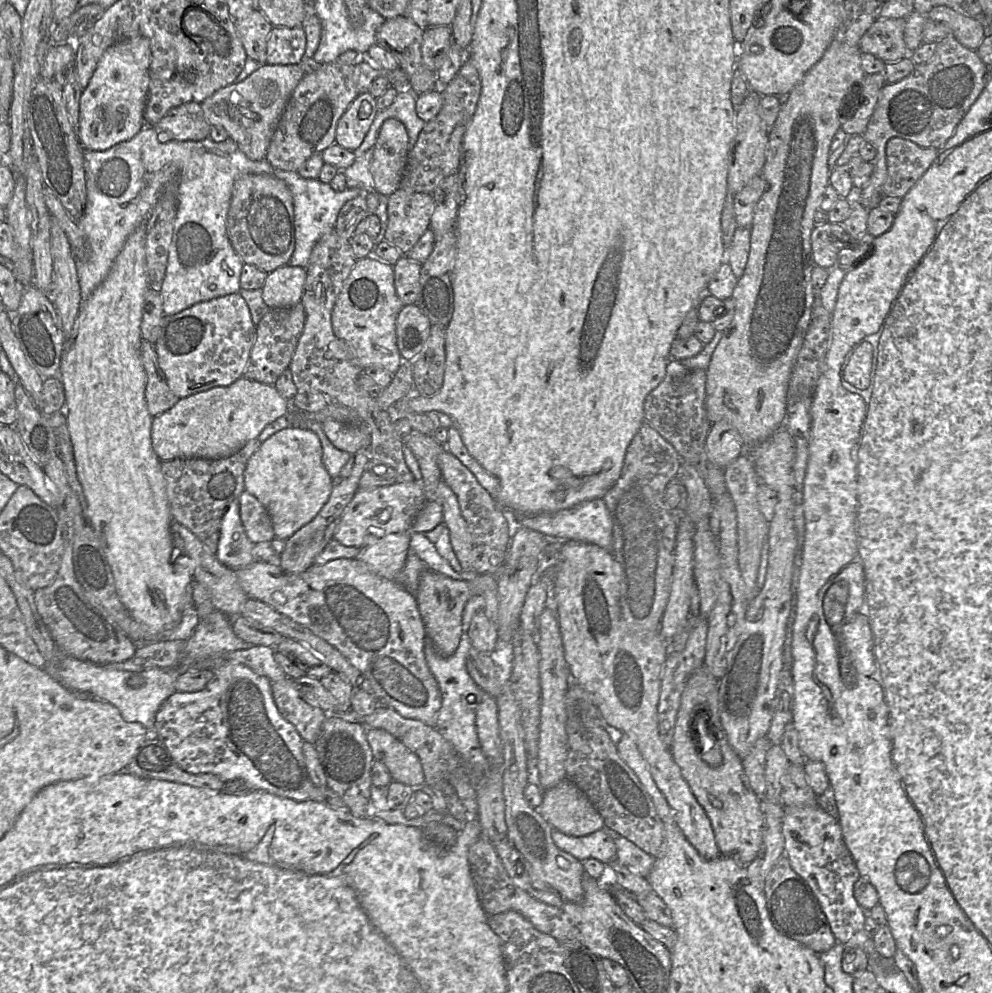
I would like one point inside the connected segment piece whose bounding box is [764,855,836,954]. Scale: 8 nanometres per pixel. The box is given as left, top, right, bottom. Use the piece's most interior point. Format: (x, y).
(794, 910)

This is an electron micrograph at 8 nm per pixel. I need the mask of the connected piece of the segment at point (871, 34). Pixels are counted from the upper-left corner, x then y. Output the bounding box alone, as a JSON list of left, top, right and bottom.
[859,18,909,63]

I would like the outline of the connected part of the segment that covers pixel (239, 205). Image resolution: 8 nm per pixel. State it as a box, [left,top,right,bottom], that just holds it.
[226,174,295,273]

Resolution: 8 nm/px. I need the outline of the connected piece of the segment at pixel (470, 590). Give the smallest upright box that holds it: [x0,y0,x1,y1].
[414,568,497,657]

